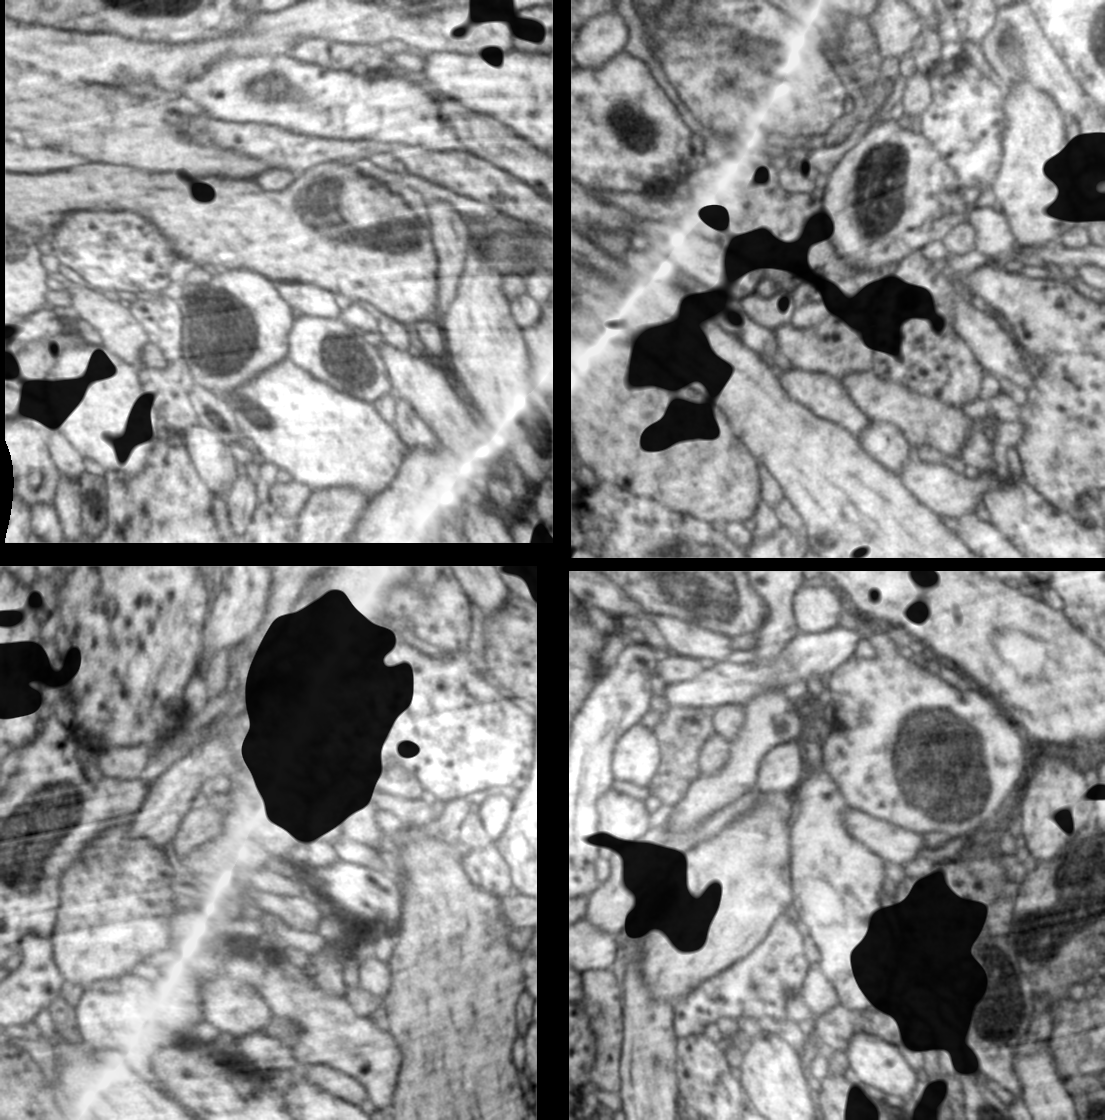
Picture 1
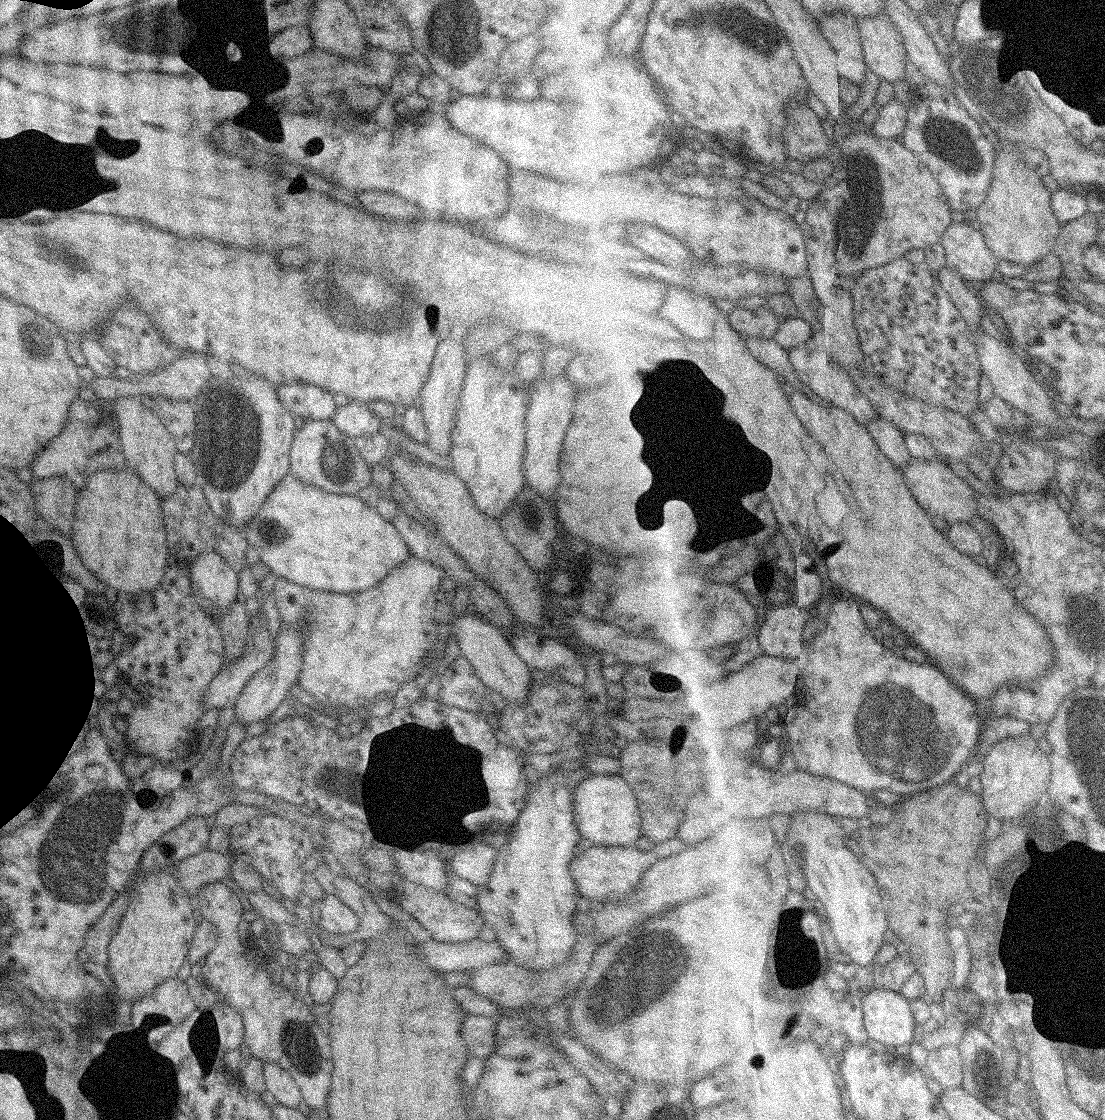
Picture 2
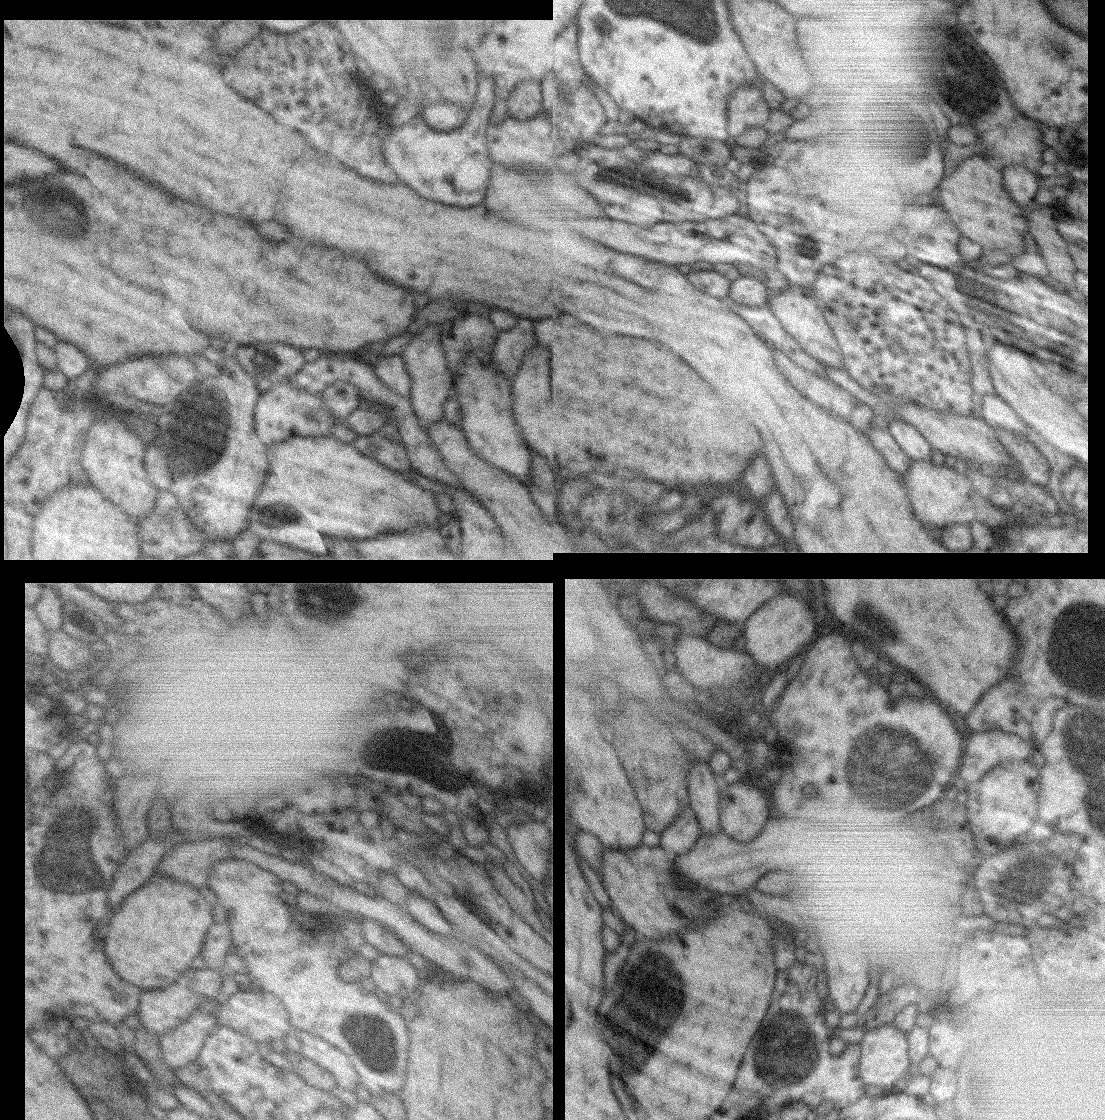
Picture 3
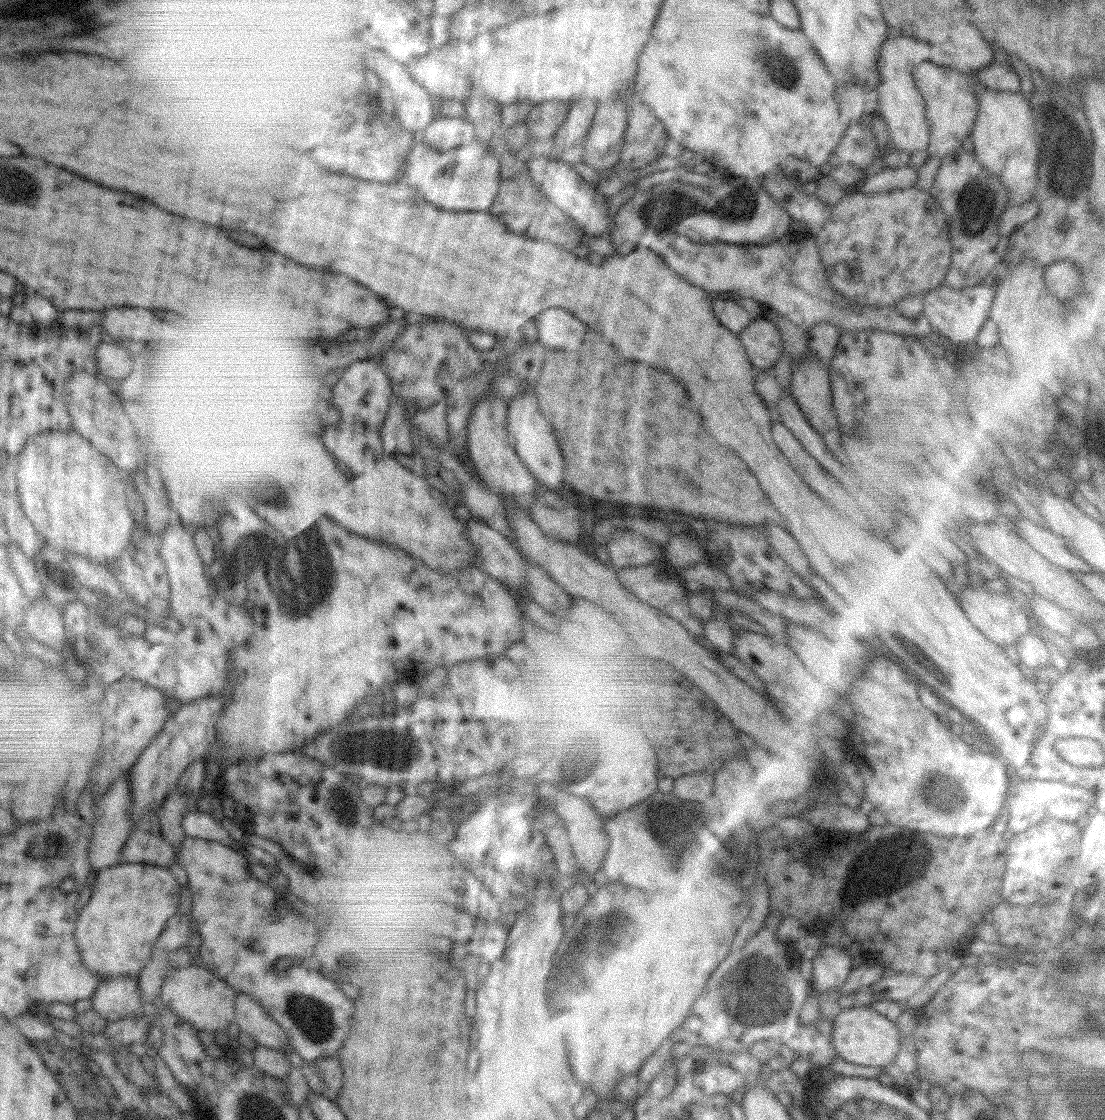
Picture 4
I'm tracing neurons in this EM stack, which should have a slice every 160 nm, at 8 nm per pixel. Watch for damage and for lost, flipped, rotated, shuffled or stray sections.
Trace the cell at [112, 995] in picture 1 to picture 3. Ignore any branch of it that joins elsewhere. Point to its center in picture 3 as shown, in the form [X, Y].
[164, 1009]

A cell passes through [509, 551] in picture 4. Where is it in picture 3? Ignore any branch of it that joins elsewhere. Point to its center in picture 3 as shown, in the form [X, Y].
[482, 543]

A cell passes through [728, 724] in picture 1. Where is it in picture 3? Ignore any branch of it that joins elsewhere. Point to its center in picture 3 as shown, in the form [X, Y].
[704, 790]

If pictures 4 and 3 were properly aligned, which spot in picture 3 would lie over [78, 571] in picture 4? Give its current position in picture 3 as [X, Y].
[109, 620]

